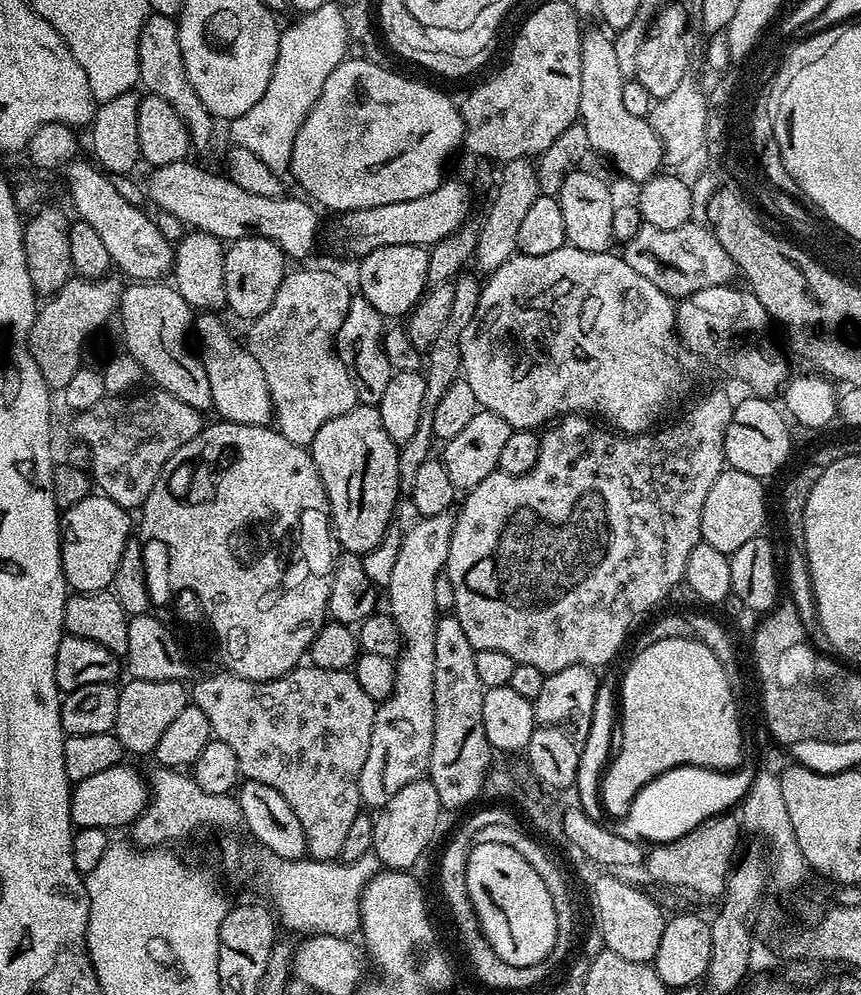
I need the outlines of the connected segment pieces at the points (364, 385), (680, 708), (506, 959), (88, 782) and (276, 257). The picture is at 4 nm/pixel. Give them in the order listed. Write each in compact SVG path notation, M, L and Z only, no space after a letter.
M356 294L346 310L346 318L342 318L342 326L338 326L336 331L336 355L340 357L342 366L346 366L354 382L356 399L362 404L380 405L382 393L386 391L394 371L384 349L385 327L385 317L378 310L374 310L374 306L370 306L364 296Z
M691 636L682 638L662 638L662 642L644 644L641 652L632 660L632 665L624 672L624 680L618 684L618 708L622 715L618 720L618 747L607 765L606 771L600 782L600 798L604 805L604 811L609 817L621 818L627 814L628 807L632 804L635 796L643 790L644 786L656 776L662 775L671 768L700 767L717 770L735 770L741 767L740 759L744 756L744 740L740 737L740 716L736 713L736 700L732 697L732 684L728 681L729 669L718 662L718 658L707 648L703 642L693 639Z
M484 838L473 843L466 862L466 890L470 890L470 902L480 923L480 930L490 942L501 965L508 964L509 969L529 968L551 957L558 934L554 902L550 898L550 890L546 890L546 882L538 878L538 870L534 870L534 866L530 866L530 862L526 862L518 850L503 844L498 838Z
M121 762L110 770L101 770L99 774L94 774L91 778L85 778L74 785L70 818L76 828L127 829L144 813L150 795L147 779L126 765L127 763Z
M247 236L231 241L224 253L226 270L226 308L234 315L241 316L244 322L256 320L270 310L278 286L282 286L286 275L286 257L280 247L261 236Z

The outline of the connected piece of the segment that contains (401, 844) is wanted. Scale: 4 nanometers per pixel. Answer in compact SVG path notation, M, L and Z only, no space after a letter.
M421 778L403 786L386 804L375 813L372 829L374 842L372 851L388 870L412 870L424 856L424 851L436 836L442 809L438 790L434 790L431 780Z

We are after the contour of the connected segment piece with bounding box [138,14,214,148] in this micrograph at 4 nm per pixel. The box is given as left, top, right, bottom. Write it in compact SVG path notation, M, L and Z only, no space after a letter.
M149 14L142 26L142 34L138 38L138 70L140 84L151 95L170 102L174 114L182 118L188 128L188 139L193 145L204 148L212 140L212 124L214 117L202 106L202 98L194 94L194 86L190 86L190 78L186 74L186 66L182 62L182 46L178 42L177 21L170 16Z

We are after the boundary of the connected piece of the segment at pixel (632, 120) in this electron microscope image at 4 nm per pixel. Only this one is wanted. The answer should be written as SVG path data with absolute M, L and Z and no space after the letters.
M597 28L589 32L587 29L580 38L582 98L578 120L586 126L588 146L593 153L605 152L612 159L613 166L626 179L643 182L661 171L660 137L645 117L627 112L626 105L622 103L622 86L626 77L618 68L613 37L607 31Z

